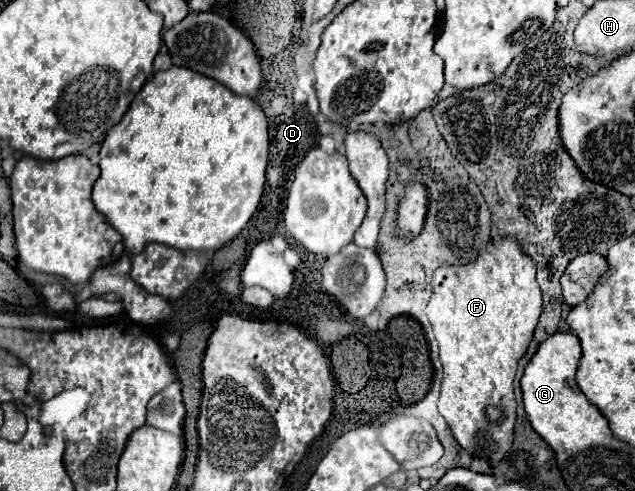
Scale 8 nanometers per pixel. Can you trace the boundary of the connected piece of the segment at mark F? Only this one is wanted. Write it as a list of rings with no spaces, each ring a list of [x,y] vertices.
[[[514,239],[490,241],[470,267],[440,267],[434,273],[434,295],[426,307],[426,315],[434,327],[444,367],[438,411],[446,419],[458,445],[472,457],[486,459],[490,467],[496,467],[506,457],[514,441],[516,399],[512,381],[520,359],[534,337],[540,313],[542,297],[536,283],[534,261],[528,255],[522,255]]]

